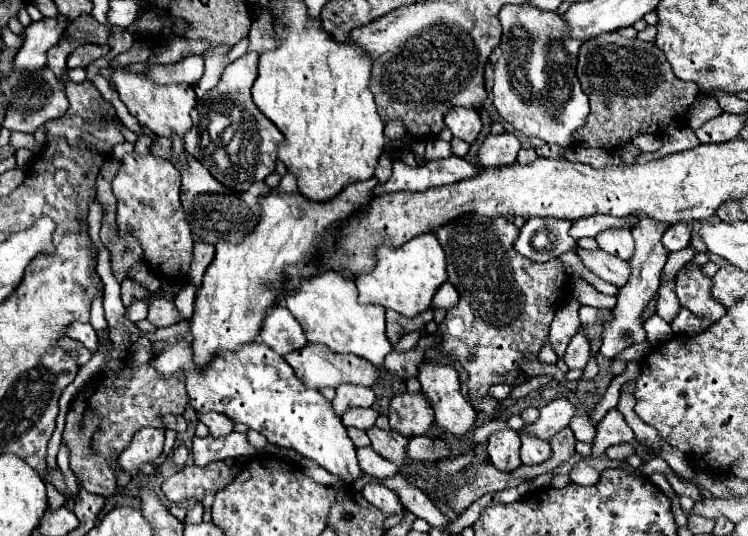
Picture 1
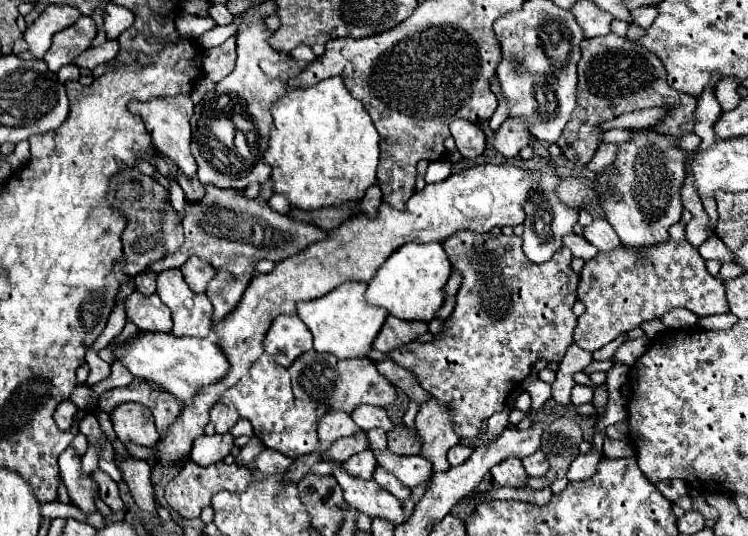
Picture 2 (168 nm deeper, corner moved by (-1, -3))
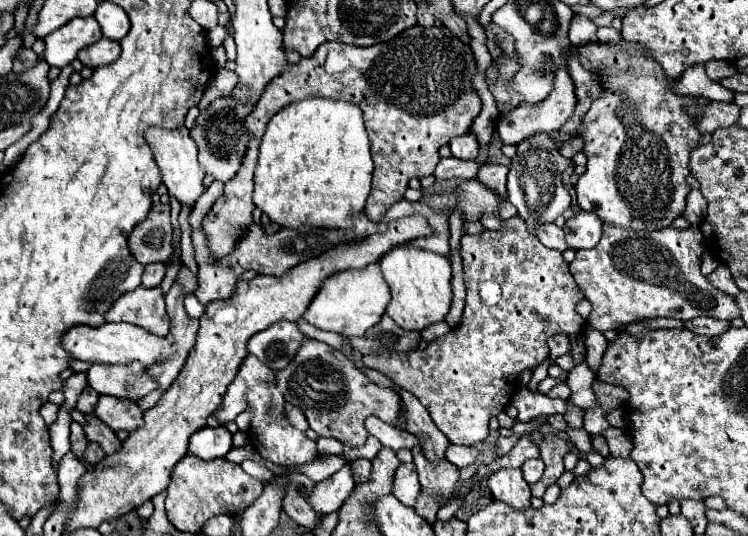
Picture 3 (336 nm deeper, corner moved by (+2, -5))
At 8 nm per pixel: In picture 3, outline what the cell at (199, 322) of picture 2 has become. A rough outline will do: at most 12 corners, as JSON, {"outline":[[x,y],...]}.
{"outline":[[187,294],[184,306],[191,318],[201,318],[205,306]]}

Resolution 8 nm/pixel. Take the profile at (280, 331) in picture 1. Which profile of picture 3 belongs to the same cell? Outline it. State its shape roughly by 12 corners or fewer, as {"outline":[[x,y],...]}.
{"outline":[[283,320],[247,342],[271,370],[283,370],[303,334]]}

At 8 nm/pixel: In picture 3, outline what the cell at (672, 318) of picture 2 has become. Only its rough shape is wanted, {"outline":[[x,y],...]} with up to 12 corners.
{"outline":[[699,316],[685,322],[687,330],[707,338],[723,334],[729,320]]}

